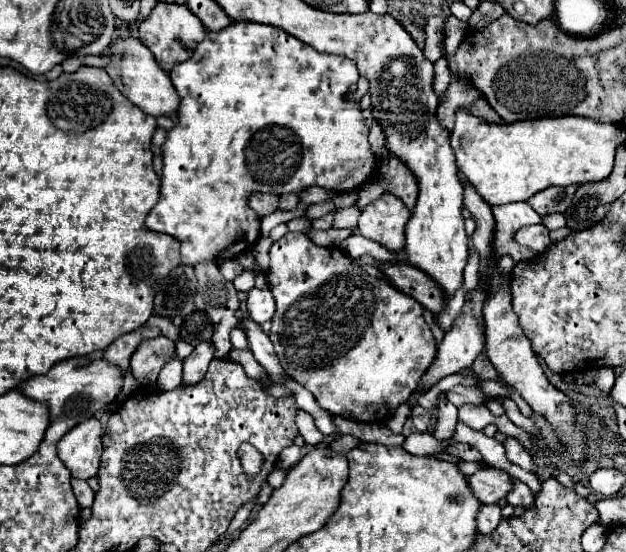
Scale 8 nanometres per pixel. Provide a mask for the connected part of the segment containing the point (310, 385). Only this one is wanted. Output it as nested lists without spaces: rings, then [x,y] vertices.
[[[287,232],[269,248],[267,282],[277,302],[269,340],[275,346],[281,366],[333,416],[357,422],[385,420],[395,408],[405,404],[409,392],[417,386],[417,376],[433,362],[437,342],[423,320],[421,304],[397,292],[389,282],[369,276],[351,264],[339,248],[315,246],[305,234]]]

